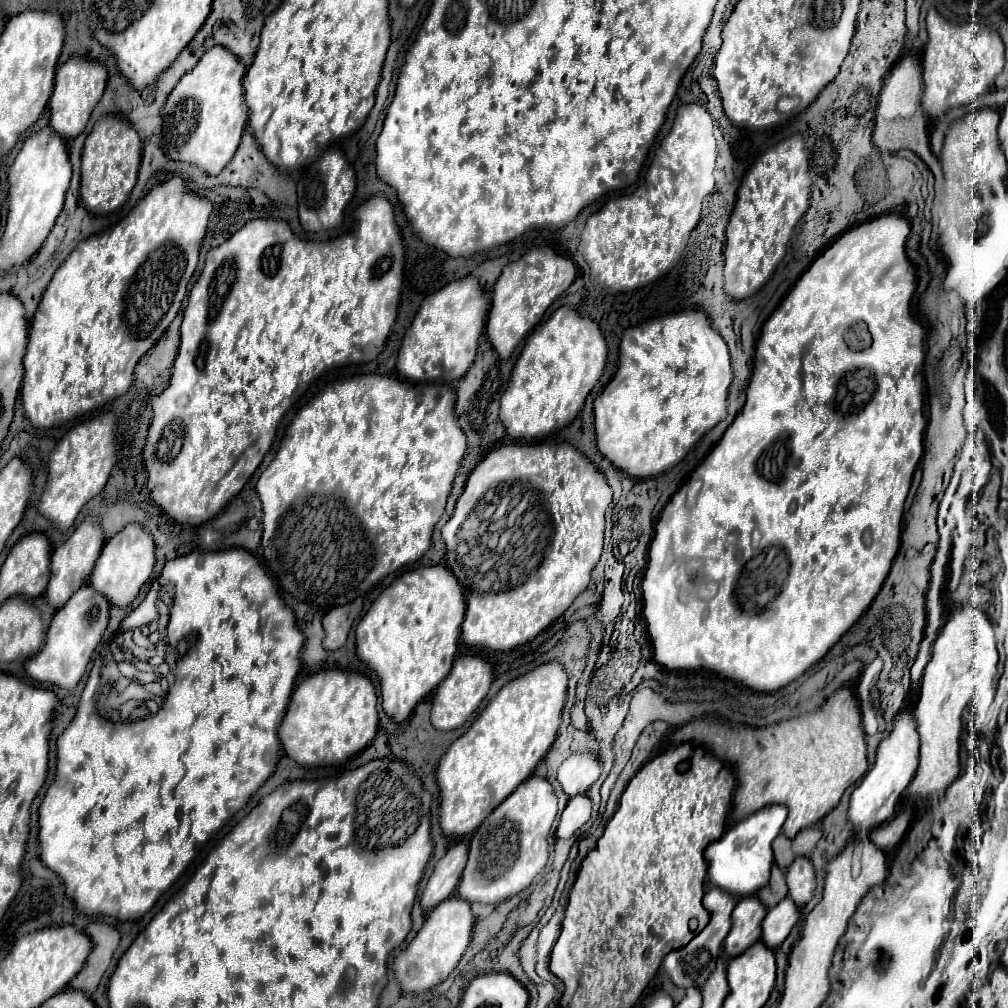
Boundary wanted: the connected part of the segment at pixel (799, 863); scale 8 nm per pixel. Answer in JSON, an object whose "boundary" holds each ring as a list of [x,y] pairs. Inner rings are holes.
{"boundary":[[[796,857],[790,869],[786,871],[786,883],[788,883],[788,897],[798,903],[798,907],[806,905],[816,889],[816,873],[812,867],[812,861],[808,857]]]}

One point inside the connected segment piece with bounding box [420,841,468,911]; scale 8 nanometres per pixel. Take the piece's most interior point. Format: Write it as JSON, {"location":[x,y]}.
{"location":[447,873]}

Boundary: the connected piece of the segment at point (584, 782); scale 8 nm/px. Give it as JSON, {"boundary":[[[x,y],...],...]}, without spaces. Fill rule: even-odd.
{"boundary":[[[574,753],[558,769],[558,781],[568,797],[586,793],[600,777],[600,761],[596,753]]]}

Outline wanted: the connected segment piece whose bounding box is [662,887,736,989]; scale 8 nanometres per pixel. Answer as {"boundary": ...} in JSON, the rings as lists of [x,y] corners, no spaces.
{"boundary":[[[710,887],[704,895],[704,907],[710,913],[708,925],[700,933],[696,933],[694,939],[686,947],[668,953],[662,961],[662,969],[668,973],[672,983],[678,985],[678,987],[698,987],[700,989],[706,983],[708,975],[714,971],[716,959],[720,957],[722,943],[724,943],[724,939],[726,939],[726,935],[730,933],[730,927],[732,927],[730,925],[730,913],[736,907],[736,897],[718,889],[718,887]]]}

